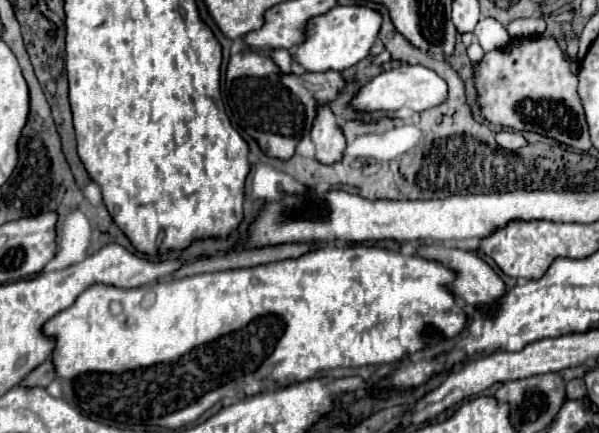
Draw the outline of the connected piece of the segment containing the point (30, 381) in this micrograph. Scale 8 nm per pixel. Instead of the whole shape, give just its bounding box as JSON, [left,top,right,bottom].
[22,359,56,387]

